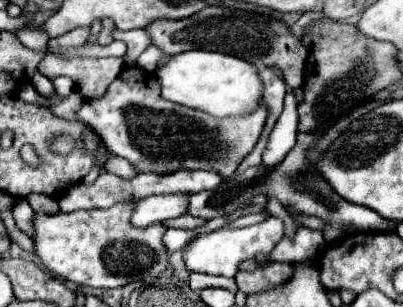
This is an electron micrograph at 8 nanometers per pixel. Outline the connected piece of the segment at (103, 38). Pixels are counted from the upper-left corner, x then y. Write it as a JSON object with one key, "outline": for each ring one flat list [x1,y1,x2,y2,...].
{"outline":[[110,18,103,19,101,23,106,23,103,30,100,32,97,42,100,45,108,45,112,41,112,29,116,29,114,21]]}

